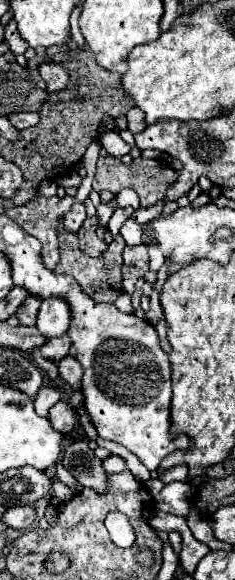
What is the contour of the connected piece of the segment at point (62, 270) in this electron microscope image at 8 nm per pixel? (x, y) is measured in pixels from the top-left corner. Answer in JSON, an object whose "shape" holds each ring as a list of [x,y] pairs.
{"shape":[[[59,220],[59,226],[57,226],[57,236],[59,236],[61,260],[59,260],[59,264],[57,264],[57,268],[53,272],[73,276],[91,298],[95,298],[97,302],[109,302],[109,304],[113,304],[117,300],[117,296],[123,294],[123,288],[121,288],[121,264],[123,264],[121,252],[127,246],[125,240],[123,240],[123,236],[117,234],[115,240],[109,244],[105,256],[101,256],[101,258],[89,258],[89,256],[85,256],[79,250],[79,246],[77,246],[77,236],[73,232],[67,232],[61,220]]]}

